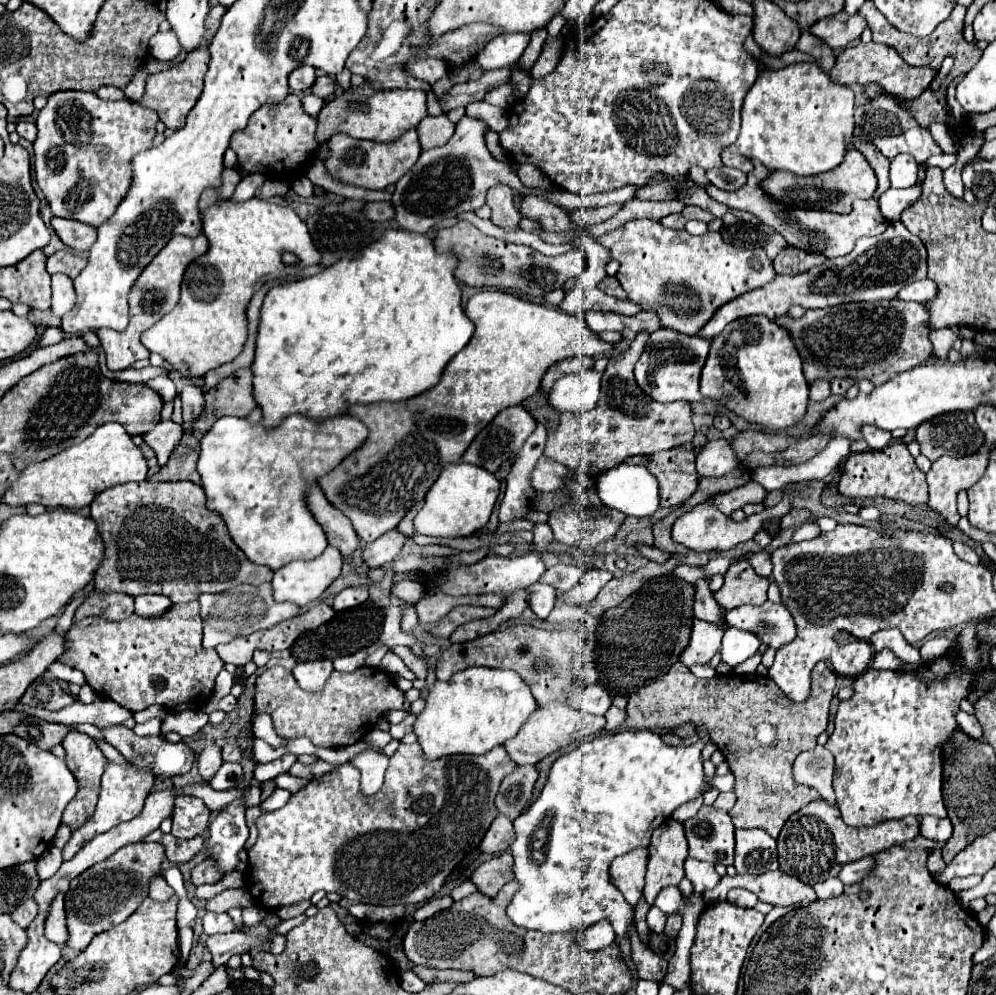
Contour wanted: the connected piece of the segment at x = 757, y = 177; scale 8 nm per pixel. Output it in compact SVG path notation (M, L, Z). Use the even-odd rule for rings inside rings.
M752 161L754 163L754 171L748 173L748 181L742 189L738 191L722 191L714 185L698 185L694 183L690 177L666 177L666 175L654 175L650 179L648 185L668 185L676 191L680 189L690 189L690 187L702 187L712 199L716 199L718 203L724 203L732 209L744 209L744 211L750 211L754 215L758 215L762 219L762 223L774 227L790 245L802 249L802 251L810 251L810 253L822 253L824 257L832 259L832 257L842 257L842 255L848 255L852 249L854 249L854 243L858 237L864 237L864 235L880 235L886 231L888 227L888 221L882 217L880 209L878 209L878 201L876 199L868 199L868 201L856 201L852 213L848 215L838 215L838 213L828 213L828 211L802 211L802 209L782 209L778 203L770 201L762 189L760 189L760 181L770 173L764 165L760 165L758 161Z

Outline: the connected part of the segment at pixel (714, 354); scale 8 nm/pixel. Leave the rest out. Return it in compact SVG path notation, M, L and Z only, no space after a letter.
M750 315L738 321L732 321L720 335L712 339L710 355L706 359L706 365L702 369L700 377L700 393L706 399L716 399L726 403L728 409L742 415L750 423L762 425L766 429L786 429L802 415L806 413L808 405L808 391L810 385L802 373L802 357L798 349L794 349L794 339L790 339L790 333L782 329L778 323L774 323L768 317L762 315Z

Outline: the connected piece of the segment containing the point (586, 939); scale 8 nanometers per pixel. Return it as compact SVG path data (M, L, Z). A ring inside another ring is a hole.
M606 919L600 923L594 923L594 927L590 927L582 933L582 945L588 949L602 949L602 947L610 945L614 939L616 939L614 929L612 929L610 921L606 921Z

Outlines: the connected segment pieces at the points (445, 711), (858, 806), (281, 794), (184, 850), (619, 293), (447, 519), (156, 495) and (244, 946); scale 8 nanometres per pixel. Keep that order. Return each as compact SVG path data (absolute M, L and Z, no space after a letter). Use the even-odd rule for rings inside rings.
M468 667L454 673L448 687L446 681L434 681L428 689L426 707L416 717L414 733L418 735L426 759L456 753L482 755L514 737L534 709L534 695L518 673L490 667Z
M968 625L962 629L960 637L958 637L958 649L956 653L948 655L948 659L940 657L932 663L926 663L926 667L922 667L922 671L916 671L916 673L908 673L908 675L898 675L896 671L876 671L876 669L866 669L866 673L858 675L856 681L854 681L854 697L848 699L848 701L842 701L840 707L838 707L838 713L836 713L836 729L834 733L828 737L826 741L826 749L836 757L836 769L834 769L834 791L836 791L836 805L838 809L842 811L842 819L846 825L850 827L870 827L870 825L876 825L876 823L882 823L882 821L888 821L888 819L904 819L908 815L914 815L914 817L924 817L924 815L932 815L932 817L948 817L946 815L946 807L944 807L944 801L942 801L942 749L940 745L952 735L952 731L958 727L956 725L956 711L958 711L958 703L962 699L966 699L966 693L968 693L968 685L978 679L976 675L972 675L972 669L980 663L980 653L976 651L978 643L976 643L976 627L974 625ZM958 665L966 665L968 671L966 673L958 673Z
M276 789L274 793L272 793L272 797L268 797L266 801L262 801L262 805L260 805L260 809L262 811L272 811L272 809L280 809L280 807L284 807L290 799L292 793L290 791L286 791L286 789Z
M159 828L147 835L142 841L157 842L164 845L166 857L172 863L190 861L200 849L204 848L204 839L202 836L196 836L193 839L176 839L172 834L162 833Z
M604 277L600 283L598 283L598 289L600 291L604 291L604 293L608 293L608 295L616 295L616 297L620 297L620 299L626 299L626 293L624 293L624 289L618 285L618 279L616 277Z
M464 461L446 465L446 469L442 469L440 477L426 493L426 503L414 519L416 533L432 535L432 537L472 535L474 531L482 529L488 523L492 509L496 505L498 493L500 493L500 483L486 469L480 469L480 467L476 467L472 463L464 463Z
M190 481L116 485L96 495L90 507L106 547L104 561L94 575L100 591L120 591L132 597L158 593L170 597L172 603L188 603L202 593L222 593L240 583L262 585L272 579L272 569L246 559L230 539L220 513L206 509L204 489Z
M234 931L234 933L210 935L206 939L204 947L210 951L214 965L220 967L220 965L226 965L234 953L244 953L244 951L250 951L250 949L264 945L264 943L266 943L264 937L250 937L242 931Z

